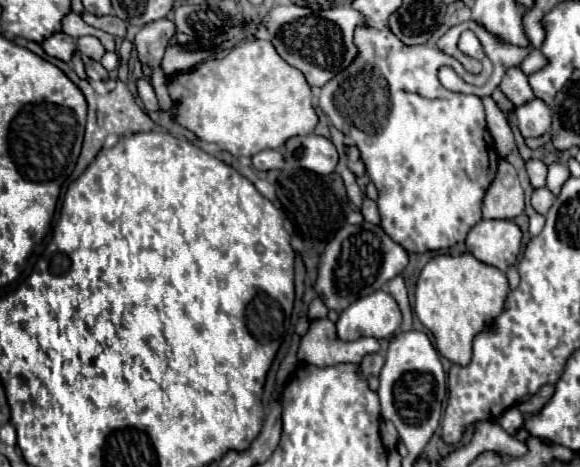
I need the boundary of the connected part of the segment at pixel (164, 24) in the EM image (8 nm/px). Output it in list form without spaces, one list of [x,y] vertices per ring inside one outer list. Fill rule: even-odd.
[[[159,19],[145,25],[137,33],[133,42],[139,53],[139,61],[151,69],[151,79],[153,79],[153,87],[159,99],[159,107],[161,111],[167,111],[167,113],[173,111],[173,101],[169,97],[169,89],[165,87],[167,75],[161,71],[161,59],[173,35],[175,35],[175,25],[169,19]]]

